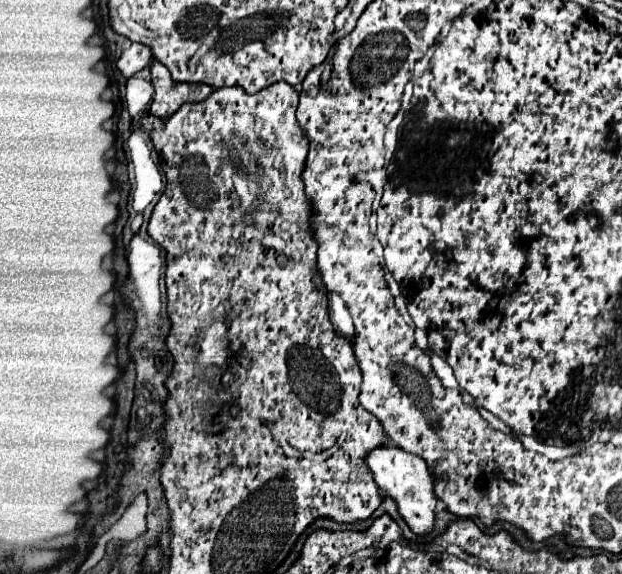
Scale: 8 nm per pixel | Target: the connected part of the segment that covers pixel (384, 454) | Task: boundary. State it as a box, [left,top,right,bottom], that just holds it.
[367,447,437,535]

